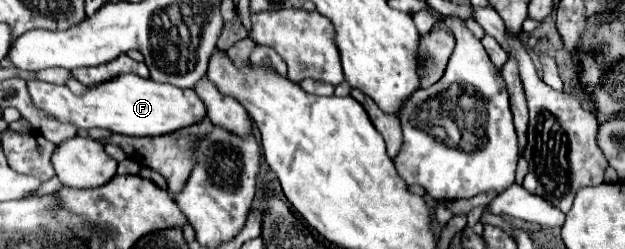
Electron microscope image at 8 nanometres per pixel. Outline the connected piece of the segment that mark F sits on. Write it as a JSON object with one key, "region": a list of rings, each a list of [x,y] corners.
{"region":[[[120,74],[108,82],[88,86],[82,96],[72,94],[68,86],[40,80],[30,80],[28,92],[32,104],[38,110],[46,112],[62,124],[72,124],[78,128],[78,132],[86,132],[90,128],[106,128],[114,134],[124,136],[162,136],[186,128],[206,116],[206,108],[194,90],[182,90],[172,84],[158,84],[134,74]]]}

